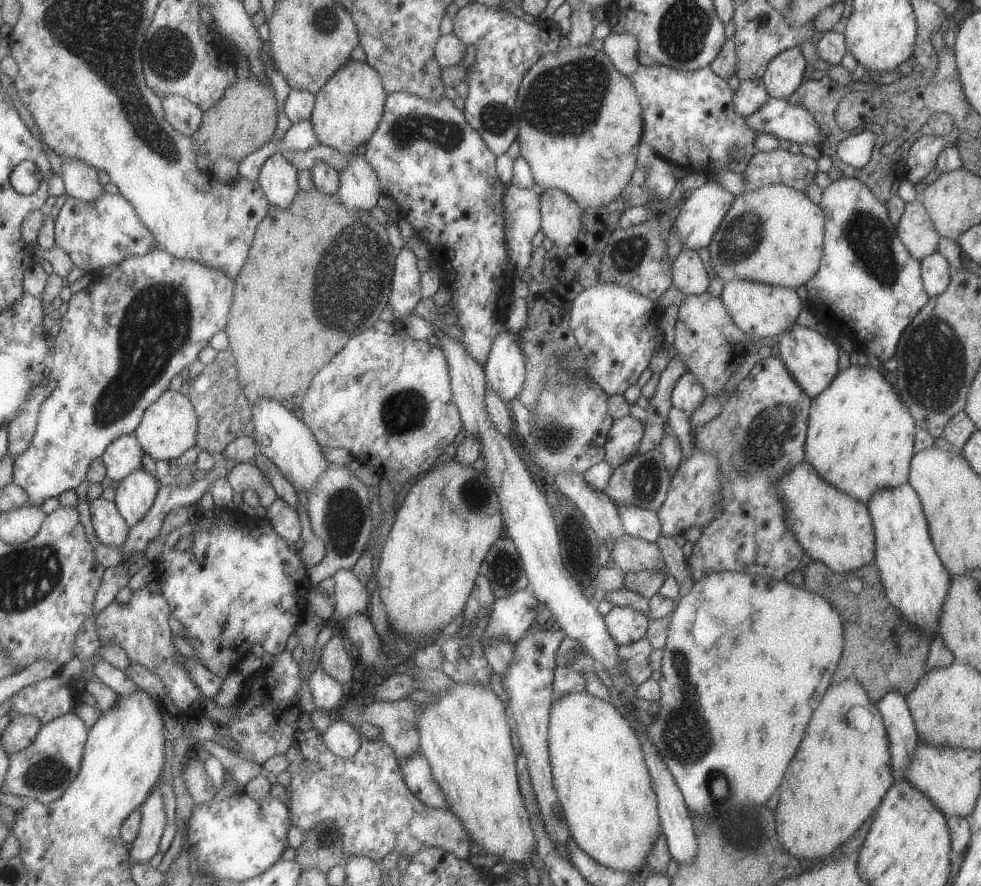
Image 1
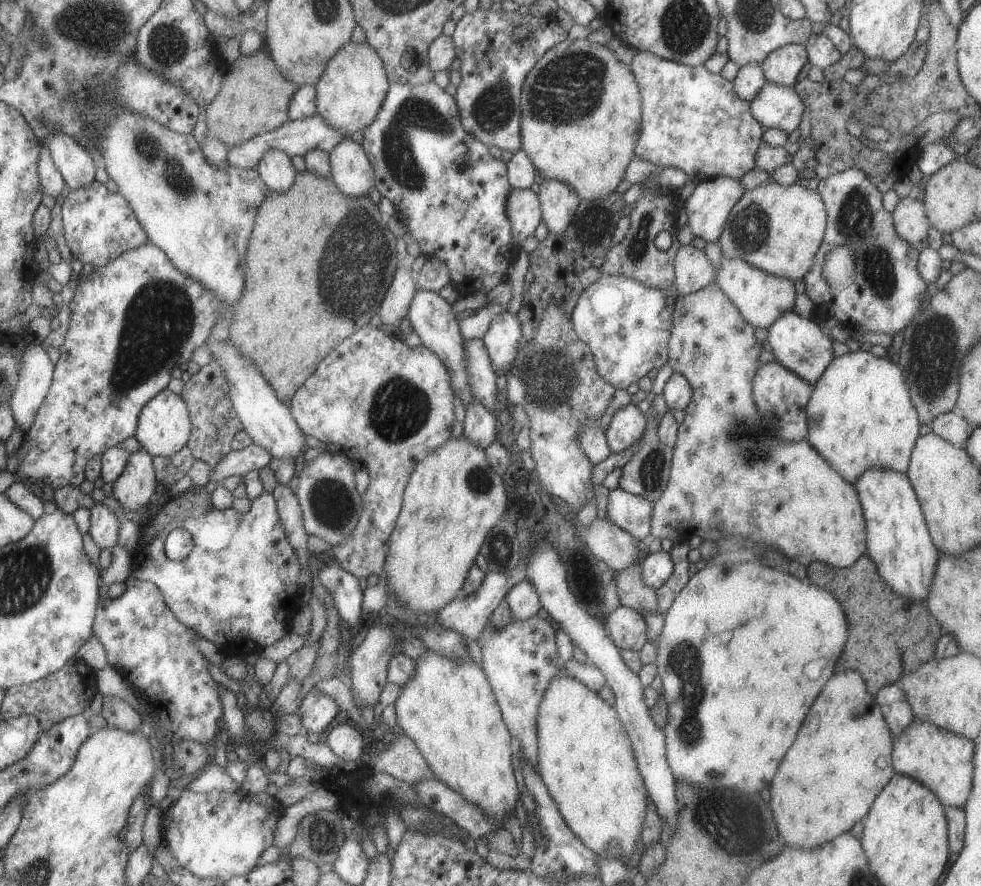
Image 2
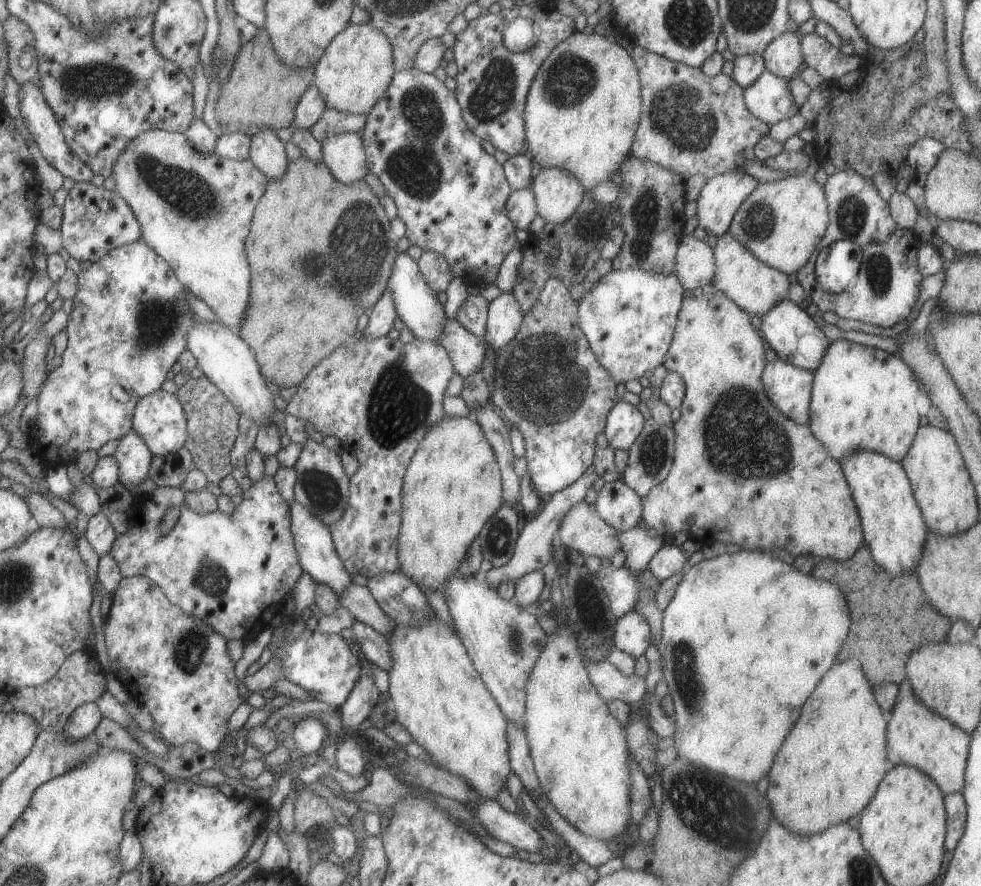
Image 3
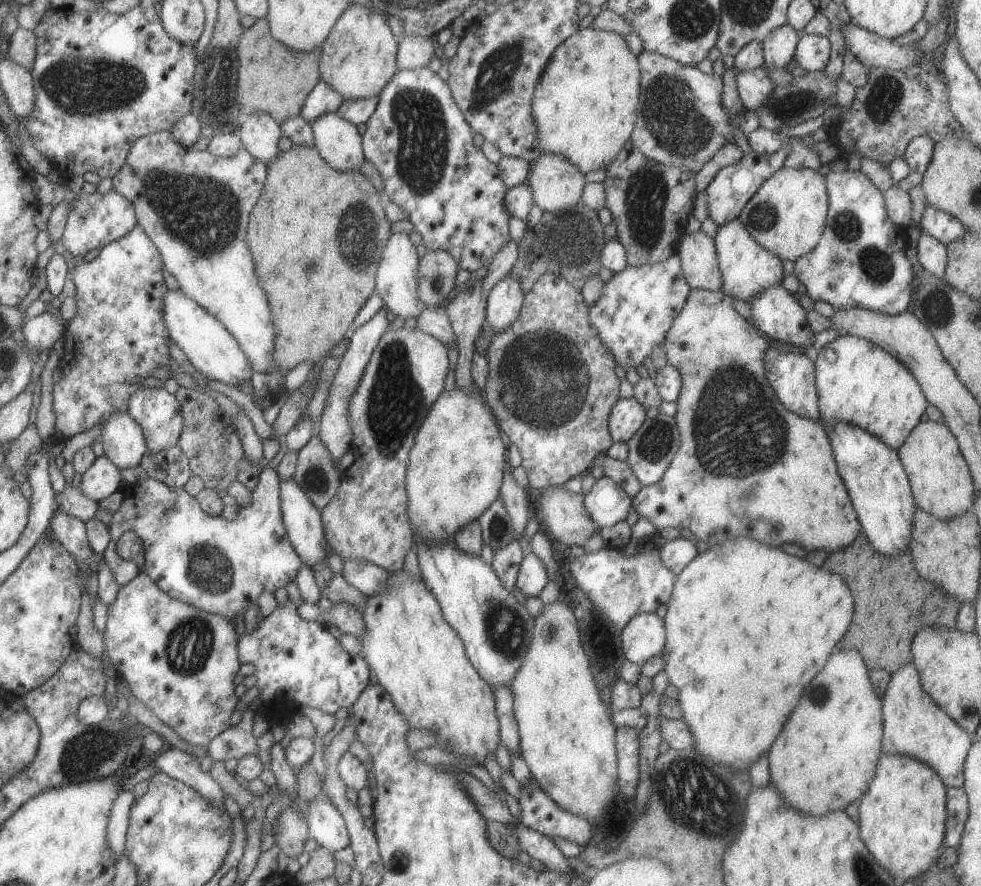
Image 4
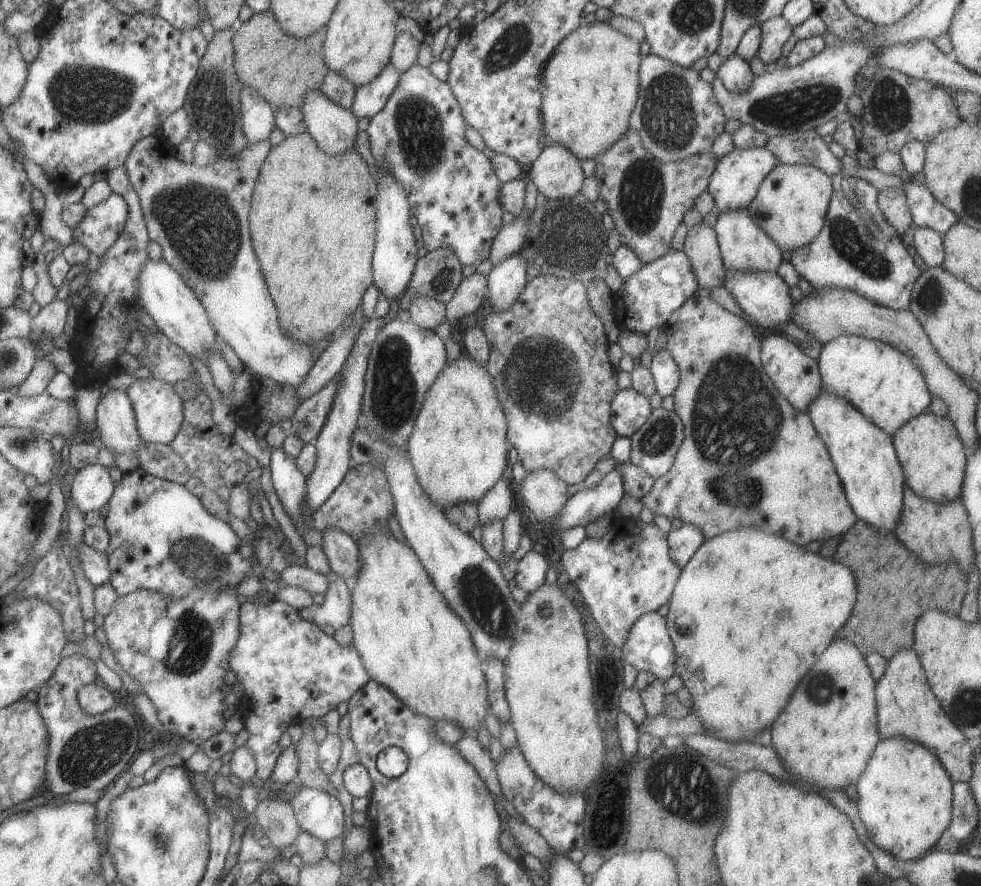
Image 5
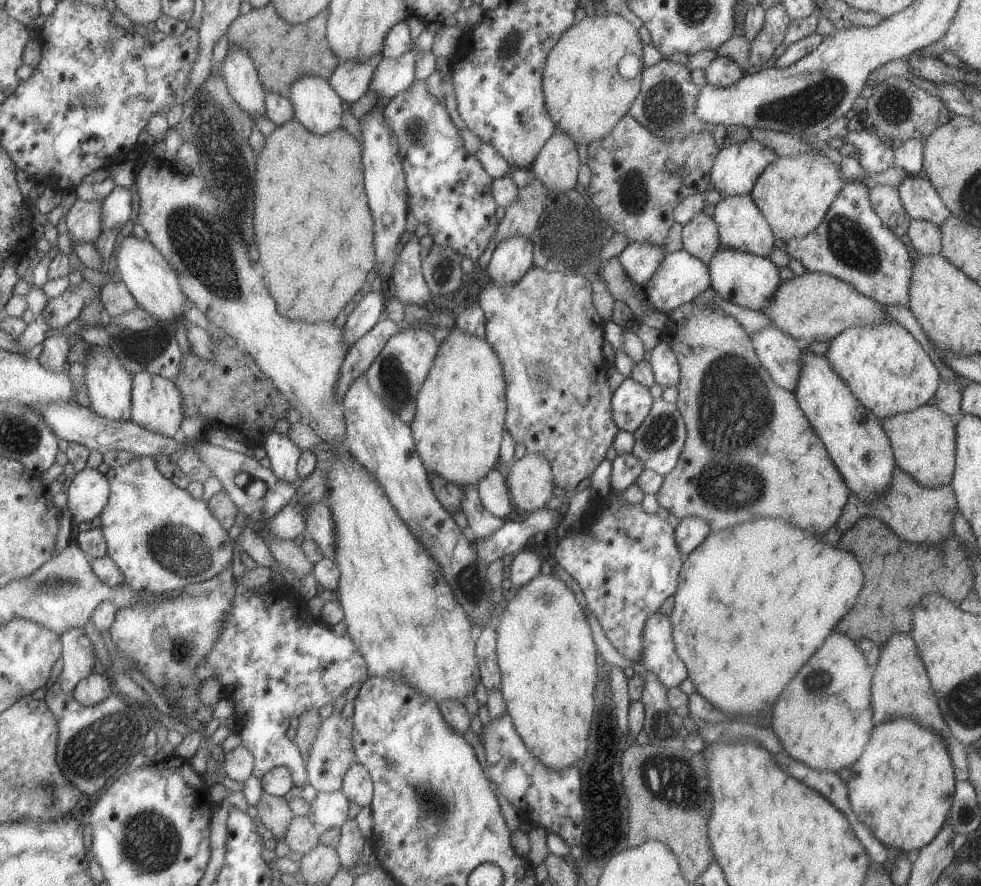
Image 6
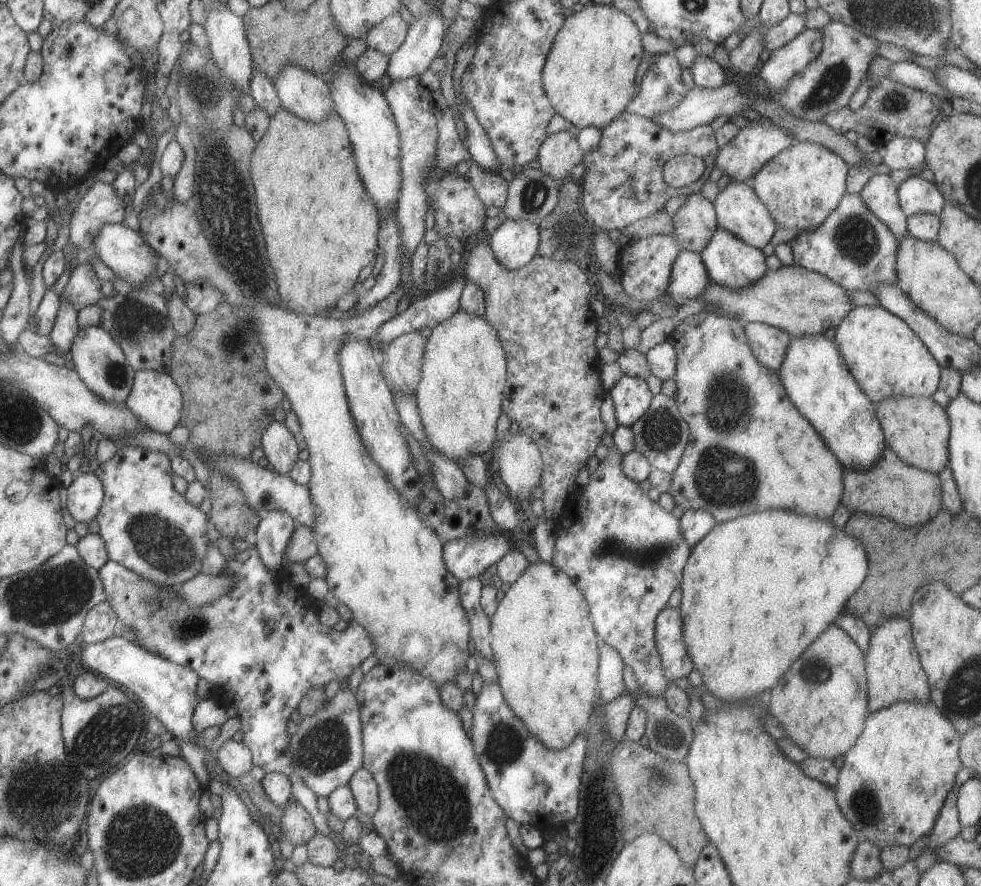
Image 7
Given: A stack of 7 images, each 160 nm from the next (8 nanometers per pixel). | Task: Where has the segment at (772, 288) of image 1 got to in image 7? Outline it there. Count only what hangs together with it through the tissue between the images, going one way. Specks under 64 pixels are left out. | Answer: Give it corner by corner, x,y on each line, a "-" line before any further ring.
731,181
725,188
719,190
713,201
716,215
716,226
727,230
729,234
741,238
745,244
762,249
770,242
773,233
777,229
775,220
771,218
767,206
757,198
755,192
750,188
749,182

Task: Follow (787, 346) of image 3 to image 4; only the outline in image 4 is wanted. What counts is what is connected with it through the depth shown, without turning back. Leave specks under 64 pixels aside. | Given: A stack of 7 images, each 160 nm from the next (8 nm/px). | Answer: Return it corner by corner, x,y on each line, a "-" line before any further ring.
781,284
772,286
761,291
757,296
751,299
749,321
758,329
758,331
771,340
785,342
795,349
807,350
811,346
813,333
805,321
805,310
798,303
797,296
785,291

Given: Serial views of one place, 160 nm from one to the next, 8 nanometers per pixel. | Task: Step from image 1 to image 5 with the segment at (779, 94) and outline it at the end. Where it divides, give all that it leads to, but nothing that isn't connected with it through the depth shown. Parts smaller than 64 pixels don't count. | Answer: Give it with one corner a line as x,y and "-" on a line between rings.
782,15
765,20
760,25
761,41
755,57
759,58
764,65
775,63
781,56
783,44
791,36
791,24

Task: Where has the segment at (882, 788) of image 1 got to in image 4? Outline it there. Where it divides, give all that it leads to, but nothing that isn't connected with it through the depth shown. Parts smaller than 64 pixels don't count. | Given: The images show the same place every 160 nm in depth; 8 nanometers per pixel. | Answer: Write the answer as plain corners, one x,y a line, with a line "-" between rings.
855,649
835,650
821,672
803,688
803,694
793,714
783,724
777,740
769,749
769,778
772,787
782,799
797,812
820,817
828,812
844,811
844,808
864,795
875,774
875,764
881,754
882,702
873,692
862,656

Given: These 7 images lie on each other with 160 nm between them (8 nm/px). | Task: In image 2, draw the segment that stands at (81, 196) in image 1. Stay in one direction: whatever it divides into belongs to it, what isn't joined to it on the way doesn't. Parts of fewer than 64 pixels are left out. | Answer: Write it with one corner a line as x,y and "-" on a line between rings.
51,132
40,141
70,190
89,186
94,182
94,166
91,156
71,136
63,132

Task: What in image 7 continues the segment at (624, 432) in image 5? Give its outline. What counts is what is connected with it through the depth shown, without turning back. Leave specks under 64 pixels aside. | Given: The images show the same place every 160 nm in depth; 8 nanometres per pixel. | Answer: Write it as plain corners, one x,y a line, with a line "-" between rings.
622,375
608,394
611,396
617,425
627,427
641,418
652,400
645,379
628,375

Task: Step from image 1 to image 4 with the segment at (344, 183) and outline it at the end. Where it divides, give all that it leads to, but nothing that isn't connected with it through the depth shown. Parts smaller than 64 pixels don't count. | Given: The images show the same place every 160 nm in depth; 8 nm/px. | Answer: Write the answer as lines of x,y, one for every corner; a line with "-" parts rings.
335,112
321,115
309,124
314,147
331,168
343,172
363,167
362,136
355,125
340,119

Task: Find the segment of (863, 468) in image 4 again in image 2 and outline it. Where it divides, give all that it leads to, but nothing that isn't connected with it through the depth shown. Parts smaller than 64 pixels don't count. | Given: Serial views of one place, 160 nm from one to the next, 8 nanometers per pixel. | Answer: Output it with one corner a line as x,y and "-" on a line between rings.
867,468
861,472
853,488
865,522
866,554
879,577
895,594
913,602
926,602
939,556
906,474
887,468

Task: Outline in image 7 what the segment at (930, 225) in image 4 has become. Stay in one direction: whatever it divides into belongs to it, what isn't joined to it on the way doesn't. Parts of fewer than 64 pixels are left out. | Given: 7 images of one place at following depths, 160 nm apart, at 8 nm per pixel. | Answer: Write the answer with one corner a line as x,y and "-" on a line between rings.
916,175
897,184
896,192
897,204
906,218
918,213
939,215
945,204
936,186

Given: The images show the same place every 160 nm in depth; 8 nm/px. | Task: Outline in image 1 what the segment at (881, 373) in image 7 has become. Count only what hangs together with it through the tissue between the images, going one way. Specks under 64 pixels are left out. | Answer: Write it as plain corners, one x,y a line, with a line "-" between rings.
850,365
839,371
835,378
815,398
810,399
802,460
815,470
827,484
858,500
865,506
879,489
890,489
908,482
908,470
913,455
913,436
917,430
908,408
899,401
891,386
869,365

